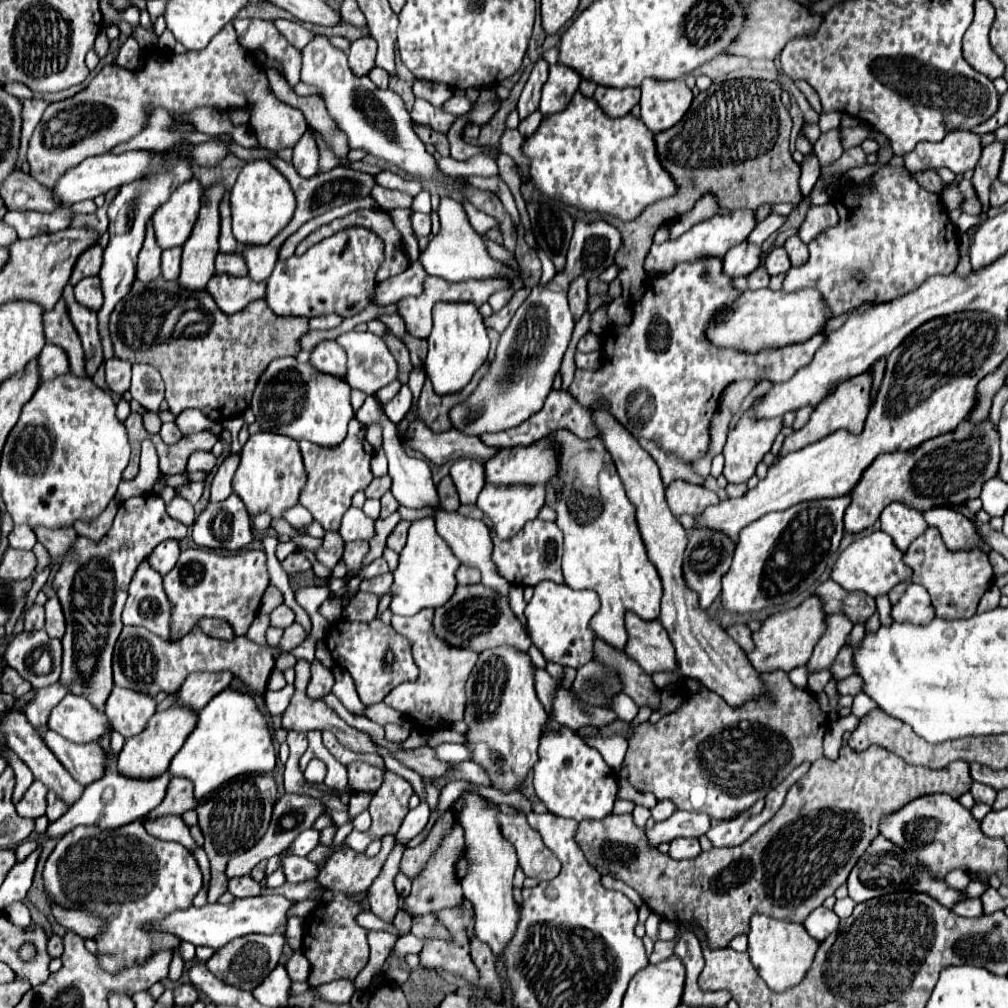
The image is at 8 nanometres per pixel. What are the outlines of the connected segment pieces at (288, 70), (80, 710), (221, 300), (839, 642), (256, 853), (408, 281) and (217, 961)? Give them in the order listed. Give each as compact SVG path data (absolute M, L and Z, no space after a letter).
M233 19L233 27L237 31L237 41L245 51L255 53L257 49L263 49L267 57L283 63L289 87L299 83L301 53L287 43L287 39L277 31L273 23L261 19Z
M69 693L57 707L53 707L47 727L57 731L59 735L63 735L65 739L69 739L73 743L97 743L101 737L113 733L113 725L107 719L107 715L93 709L93 705L85 697L77 697L73 693Z
M215 273L215 277L209 279L205 291L215 299L217 307L225 315L233 315L245 309L251 301L265 297L265 281L257 283L249 277L229 277Z
M835 613L835 615L827 615L825 621L827 629L821 635L821 639L815 645L815 651L807 663L809 671L815 669L829 669L831 663L835 661L839 649L847 643L849 633L853 629L853 623L849 621L849 617L845 617L843 613Z
M283 795L283 797L279 797L279 801L273 807L273 819L271 819L271 825L269 825L267 833L257 841L257 845L253 845L253 849L249 849L243 855L237 855L237 857L229 859L229 863L225 867L227 879L249 875L251 869L257 863L267 861L273 855L281 855L281 851L285 851L291 845L291 841L293 841L293 837L297 837L297 833L301 833L301 831L305 831L313 825L313 821L323 813L323 809L325 809L323 803L317 801L317 799L311 799L311 797L303 797L303 795Z
M413 261L409 265L409 269L397 277L389 277L385 281L381 281L373 293L373 305L385 307L391 303L397 303L403 297L409 295L419 295L423 291L423 279L427 277L427 273L423 271L419 261Z
M273 933L273 935L249 935L249 937L237 937L233 939L229 945L221 947L219 951L215 951L215 955L207 961L209 971L229 983L235 985L239 989L251 991L253 987L257 987L279 963L279 955L283 951L285 939L281 937L281 933Z

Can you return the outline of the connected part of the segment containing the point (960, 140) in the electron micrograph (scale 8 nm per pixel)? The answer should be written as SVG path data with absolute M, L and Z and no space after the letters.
M953 131L939 143L921 143L911 153L903 155L909 173L919 173L925 169L947 167L953 173L965 173L975 169L981 157L979 135L971 131Z

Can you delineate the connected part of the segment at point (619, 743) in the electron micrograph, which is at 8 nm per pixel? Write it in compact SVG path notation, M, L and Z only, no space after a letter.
M615 733L615 735L609 735L609 737L601 737L601 735L595 735L593 737L587 737L583 735L583 741L587 741L589 747L597 747L597 751L601 753L601 757L611 765L611 769L619 771L619 765L623 763L625 759L625 749L627 749L627 739L629 735L625 733Z

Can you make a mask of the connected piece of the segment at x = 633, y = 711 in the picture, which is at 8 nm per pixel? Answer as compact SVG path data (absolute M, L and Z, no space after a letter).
M619 693L617 697L615 697L615 705L613 705L613 711L619 715L619 719L621 721L633 721L635 719L635 715L637 715L637 711L639 711L639 707L633 703L633 699L631 697L627 697L625 693Z

